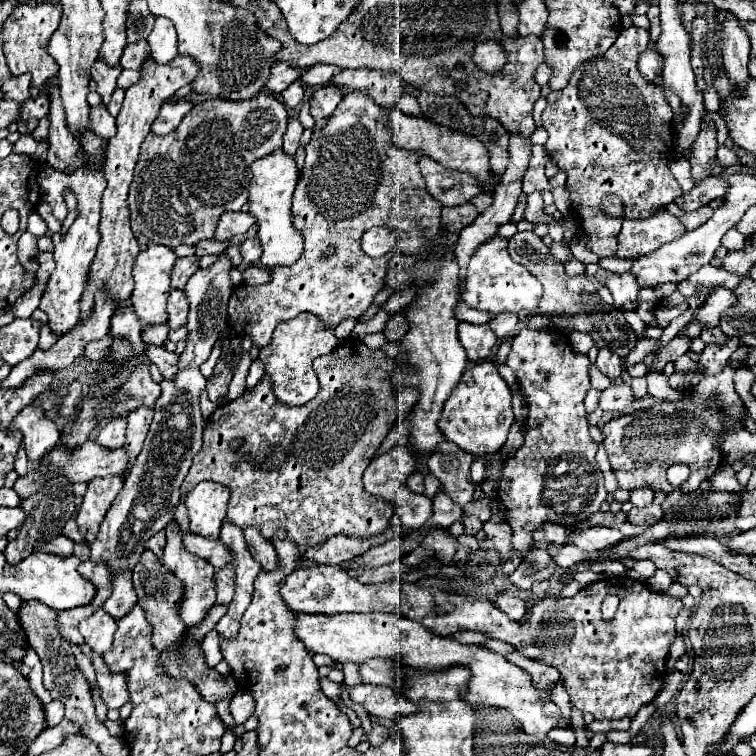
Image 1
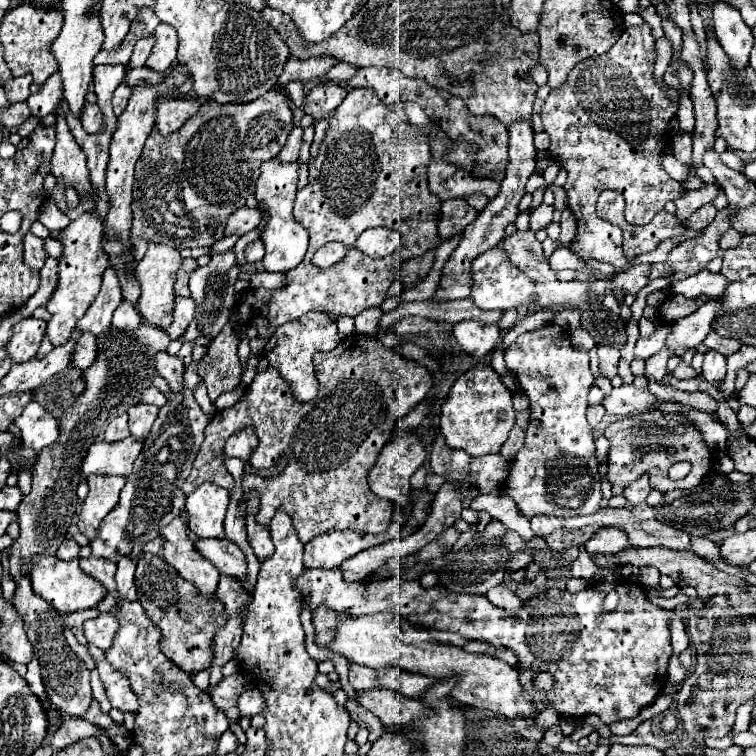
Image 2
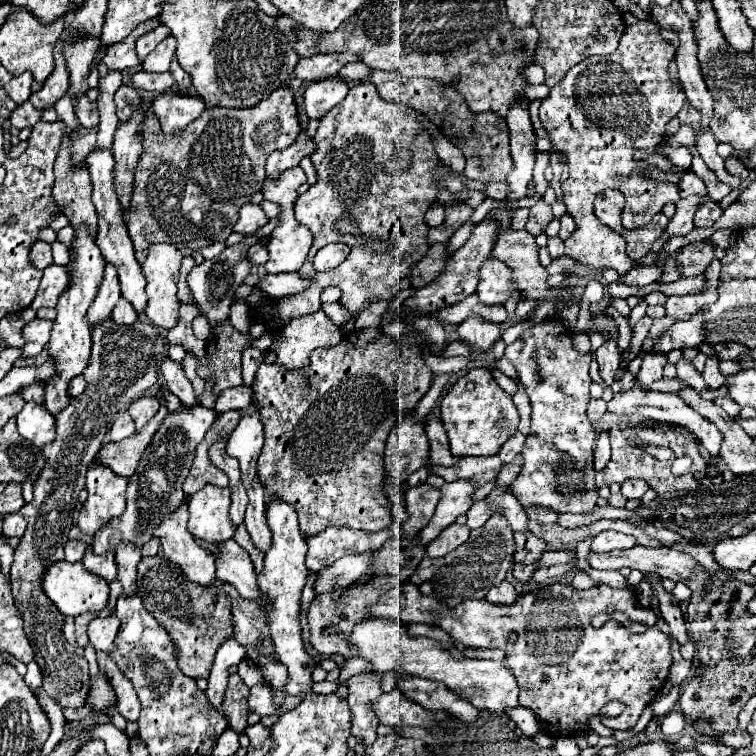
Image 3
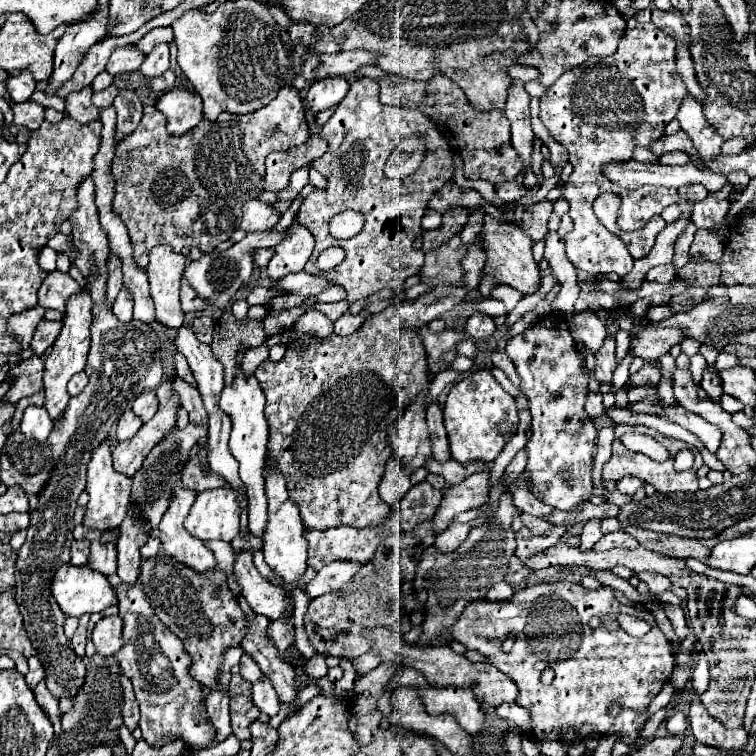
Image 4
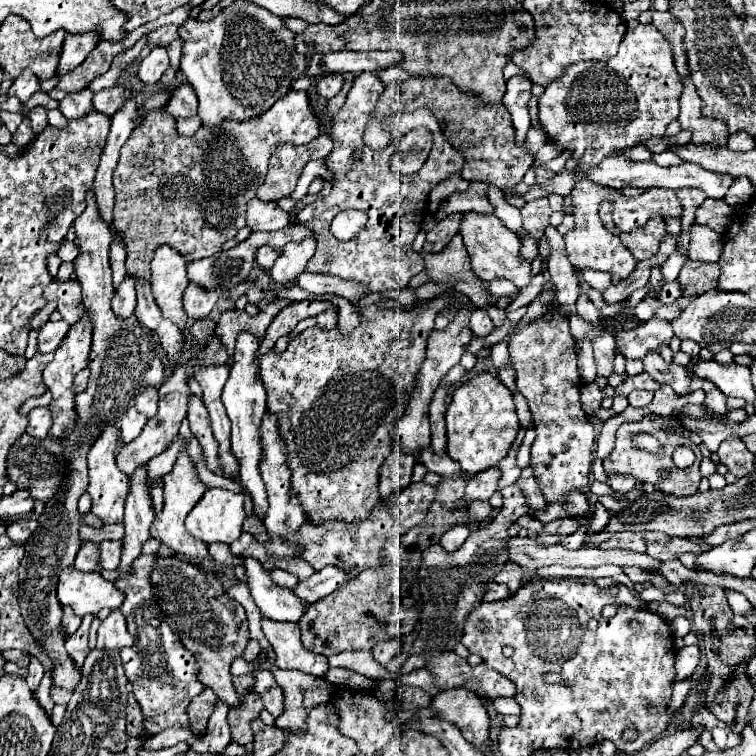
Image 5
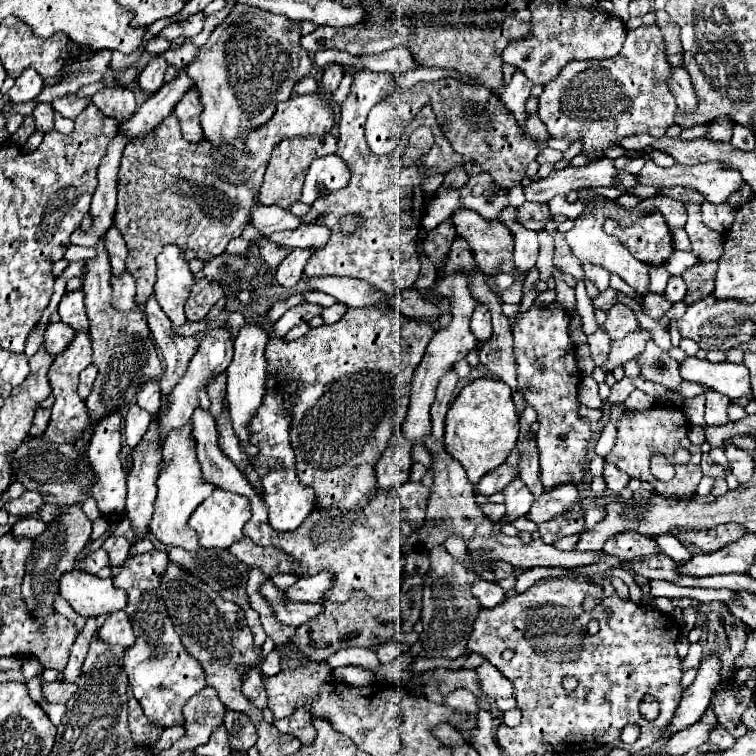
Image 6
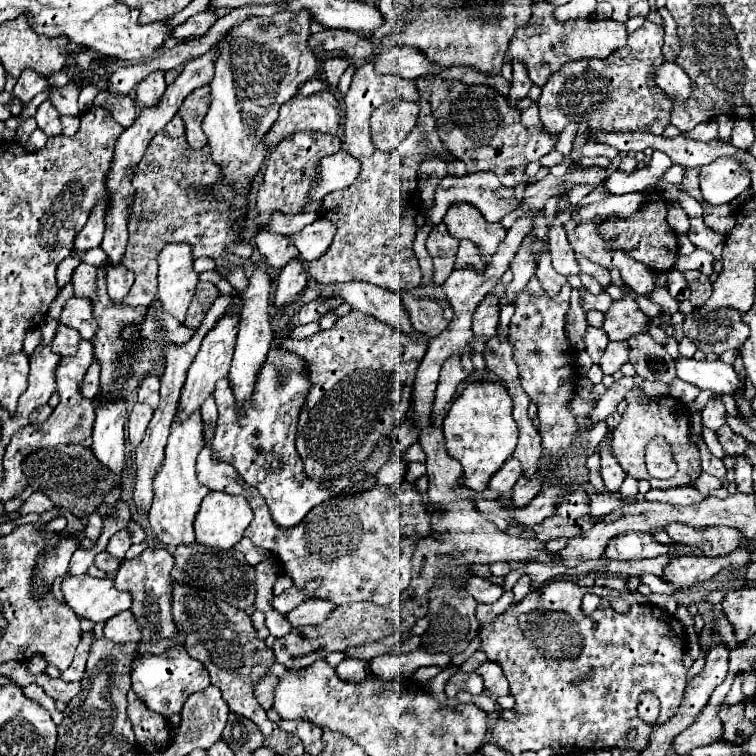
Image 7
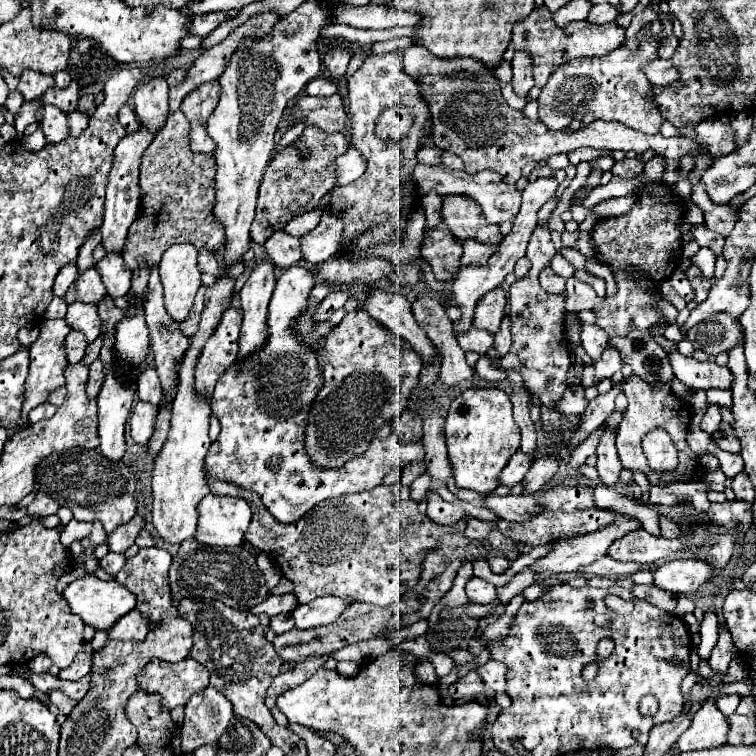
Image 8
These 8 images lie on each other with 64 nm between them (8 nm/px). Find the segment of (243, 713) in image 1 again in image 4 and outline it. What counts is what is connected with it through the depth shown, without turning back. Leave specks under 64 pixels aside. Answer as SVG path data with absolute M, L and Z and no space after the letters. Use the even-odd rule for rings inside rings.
M260 678L254 686L252 686L252 702L256 704L256 708L268 716L278 714L280 710L280 700L276 696L276 690L272 688L268 678Z

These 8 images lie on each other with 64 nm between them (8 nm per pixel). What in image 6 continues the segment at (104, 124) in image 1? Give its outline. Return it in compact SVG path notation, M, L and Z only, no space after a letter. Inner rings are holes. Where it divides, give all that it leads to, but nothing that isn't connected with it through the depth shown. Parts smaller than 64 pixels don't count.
M68 94L68 96L64 96L64 98L54 100L52 106L54 106L54 110L60 112L62 116L74 120L74 118L76 118L76 116L86 108L86 106L90 106L90 102L92 102L90 96L80 98L80 96L76 96L76 94Z

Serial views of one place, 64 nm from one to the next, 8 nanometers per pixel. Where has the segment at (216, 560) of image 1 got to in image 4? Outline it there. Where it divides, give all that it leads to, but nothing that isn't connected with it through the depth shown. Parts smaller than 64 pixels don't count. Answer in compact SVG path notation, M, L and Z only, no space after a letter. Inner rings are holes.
M234 550L232 576L242 588L242 596L250 608L258 614L278 620L284 614L284 590L270 584L252 564L252 554L246 550Z

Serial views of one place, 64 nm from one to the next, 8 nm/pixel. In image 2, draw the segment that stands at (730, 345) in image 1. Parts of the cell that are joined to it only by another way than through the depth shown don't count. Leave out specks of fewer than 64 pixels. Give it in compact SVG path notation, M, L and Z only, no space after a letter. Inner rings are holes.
M708 350L704 354L704 364L702 364L702 376L708 382L718 382L726 376L726 356L716 352L716 350Z

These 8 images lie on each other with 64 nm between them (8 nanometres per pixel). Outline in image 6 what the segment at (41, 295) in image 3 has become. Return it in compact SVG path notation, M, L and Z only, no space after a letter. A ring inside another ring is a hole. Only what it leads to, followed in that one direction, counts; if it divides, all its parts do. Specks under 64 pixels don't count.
M80 290L74 292L64 292L62 302L58 306L58 314L64 324L70 324L74 330L86 330L88 328L88 318L86 318L86 308L84 308L84 296Z

